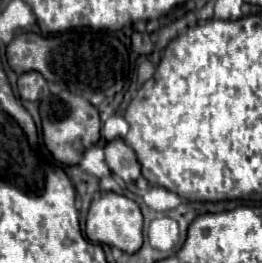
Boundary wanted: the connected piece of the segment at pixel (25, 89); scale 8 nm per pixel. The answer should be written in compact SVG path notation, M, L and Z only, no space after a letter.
M26 72L18 78L18 94L22 100L38 100L46 90L46 80L40 72Z

